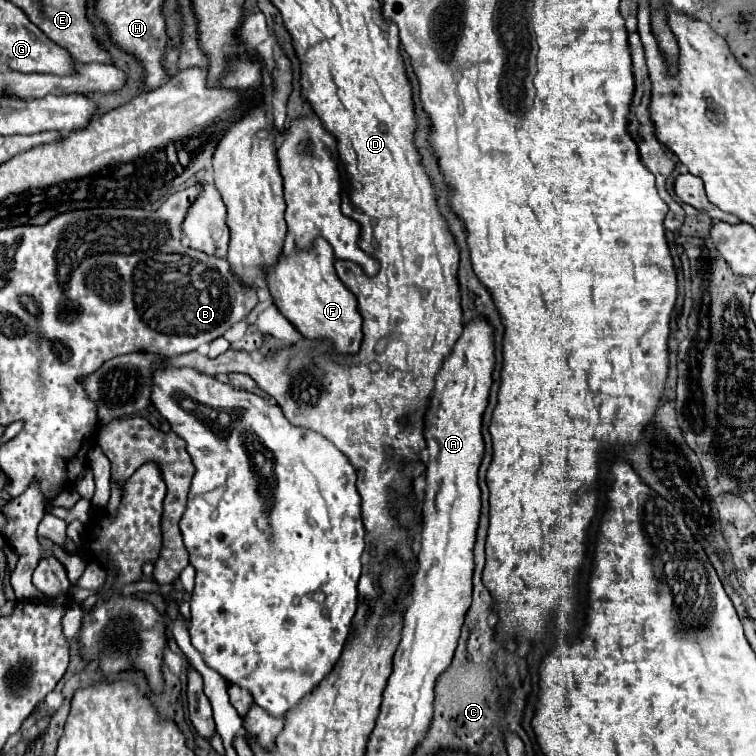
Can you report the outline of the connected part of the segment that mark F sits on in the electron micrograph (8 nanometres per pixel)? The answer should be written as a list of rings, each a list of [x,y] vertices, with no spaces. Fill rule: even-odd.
[[[318,238],[318,242],[314,242],[312,250],[294,250],[290,256],[280,256],[278,264],[268,270],[266,282],[268,282],[270,294],[272,294],[278,310],[294,324],[294,328],[304,338],[328,340],[336,354],[356,354],[362,344],[362,314],[358,312],[356,296],[340,282],[332,264],[334,264],[332,246],[328,242],[324,242],[324,238]]]

